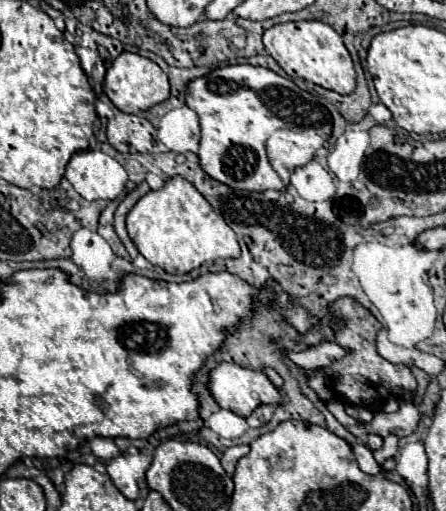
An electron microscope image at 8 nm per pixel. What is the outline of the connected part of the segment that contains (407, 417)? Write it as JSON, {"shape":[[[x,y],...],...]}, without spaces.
{"shape":[[[403,400],[401,408],[395,414],[387,414],[387,412],[377,412],[373,422],[355,422],[355,418],[351,418],[345,412],[343,404],[335,404],[330,408],[331,413],[349,432],[353,432],[355,436],[363,438],[367,434],[379,434],[379,436],[389,436],[389,434],[397,434],[397,436],[409,436],[415,432],[417,424],[419,424],[419,408],[415,406],[415,402],[411,400]]]}

